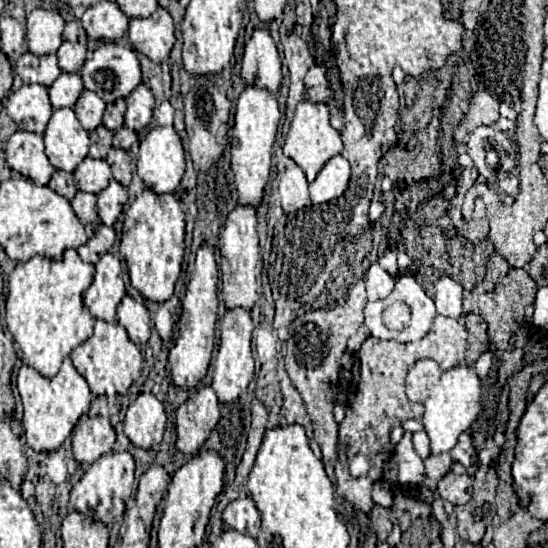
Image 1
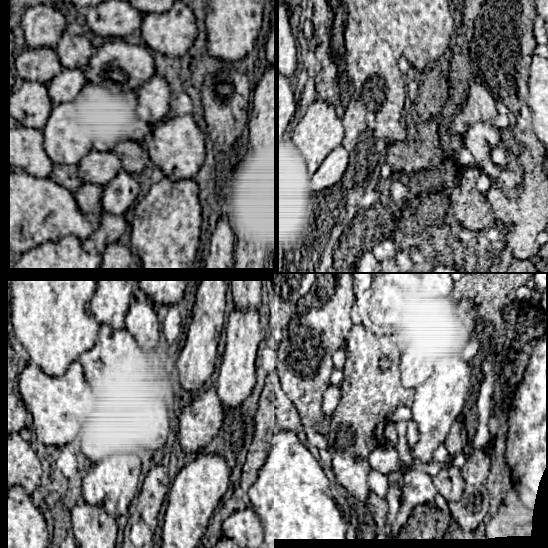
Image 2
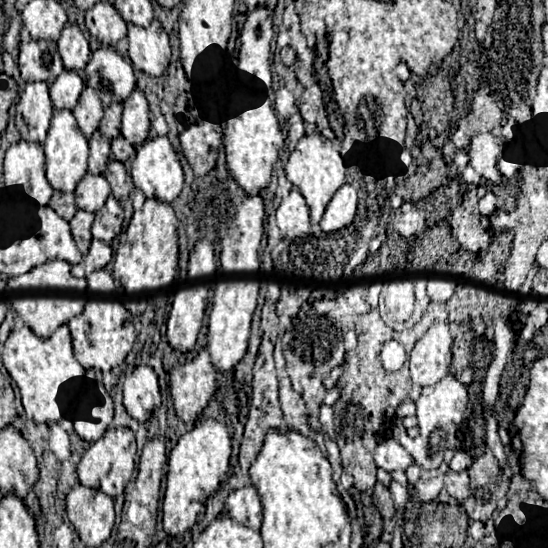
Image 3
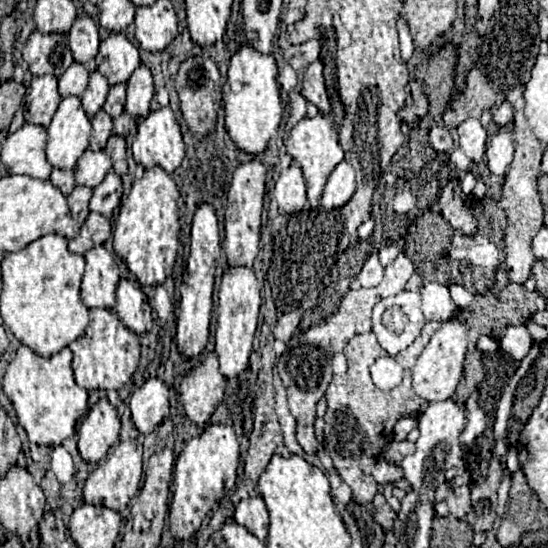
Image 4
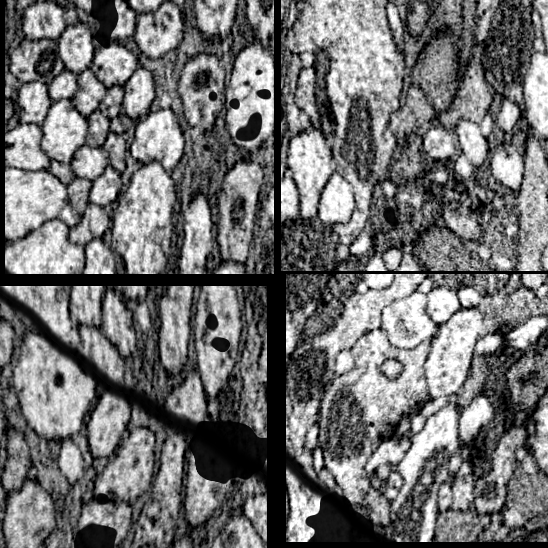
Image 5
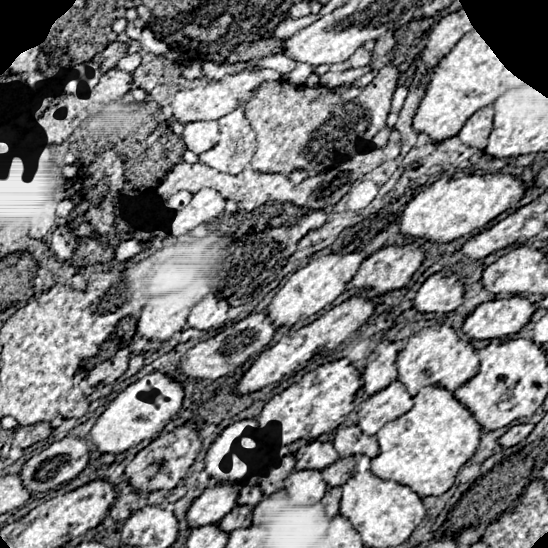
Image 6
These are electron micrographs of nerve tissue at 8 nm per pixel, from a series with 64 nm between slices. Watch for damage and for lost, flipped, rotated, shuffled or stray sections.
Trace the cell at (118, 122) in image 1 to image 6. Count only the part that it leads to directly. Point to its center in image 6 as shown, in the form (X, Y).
(239, 516)

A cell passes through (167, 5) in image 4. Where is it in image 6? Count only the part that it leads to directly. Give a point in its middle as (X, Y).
(154, 529)

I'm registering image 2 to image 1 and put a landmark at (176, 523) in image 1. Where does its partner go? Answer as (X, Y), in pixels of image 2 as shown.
(174, 531)

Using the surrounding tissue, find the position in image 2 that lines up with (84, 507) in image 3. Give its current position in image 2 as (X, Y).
(90, 519)

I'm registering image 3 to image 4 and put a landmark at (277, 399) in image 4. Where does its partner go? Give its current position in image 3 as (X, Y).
(278, 381)

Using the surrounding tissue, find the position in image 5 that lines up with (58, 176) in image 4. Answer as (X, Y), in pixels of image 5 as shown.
(57, 170)

